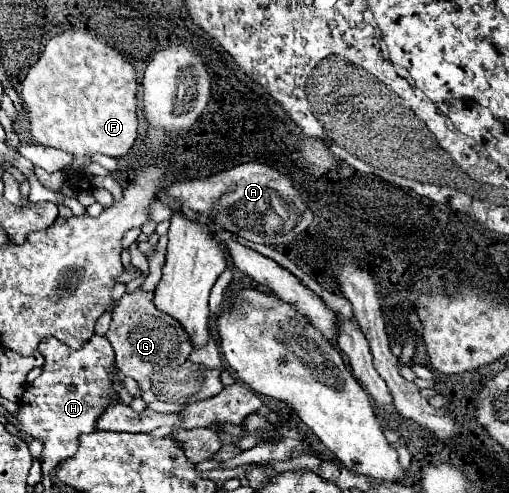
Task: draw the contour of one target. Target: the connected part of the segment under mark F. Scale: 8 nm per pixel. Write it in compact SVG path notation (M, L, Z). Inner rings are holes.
M69 28L51 38L33 68L23 80L21 100L29 120L27 140L43 146L53 146L75 154L75 164L85 164L87 154L107 154L113 158L125 156L137 138L137 80L133 64L113 50L109 44L97 40L89 30Z

